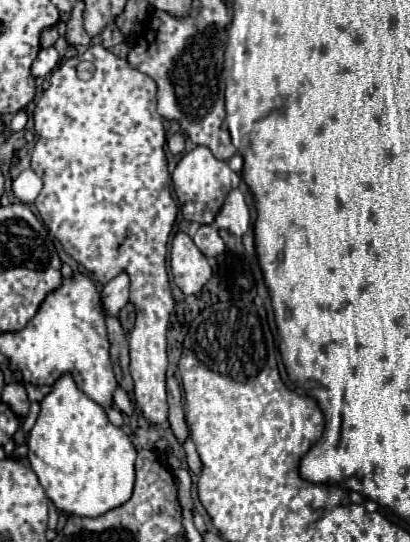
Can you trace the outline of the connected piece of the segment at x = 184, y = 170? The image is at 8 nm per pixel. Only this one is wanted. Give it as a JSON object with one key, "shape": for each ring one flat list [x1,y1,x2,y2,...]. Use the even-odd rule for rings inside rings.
{"shape":[[194,147,178,161,176,169,172,171,172,183,174,183,174,193,182,205,184,219,208,225,214,221,218,207,222,207,222,195,226,195,230,187,238,187,240,175,234,173,226,161,216,159,208,147]]}

